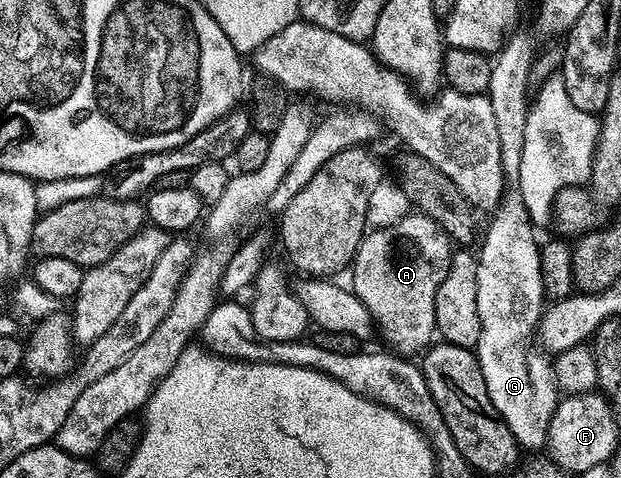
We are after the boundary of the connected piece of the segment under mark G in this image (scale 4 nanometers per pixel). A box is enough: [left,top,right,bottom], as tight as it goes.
[476,200,560,451]

